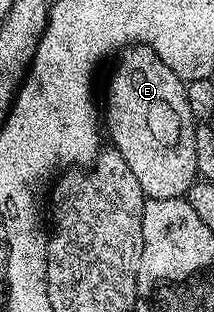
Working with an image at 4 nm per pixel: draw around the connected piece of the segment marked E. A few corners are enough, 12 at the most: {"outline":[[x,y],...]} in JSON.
{"outline":[[119,53],[102,120],[149,200],[197,183],[185,81]]}

